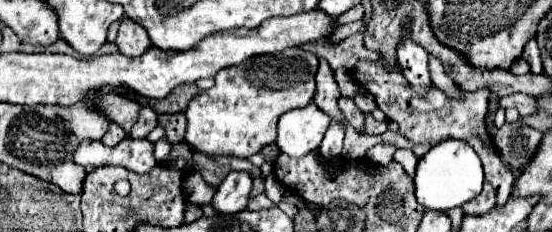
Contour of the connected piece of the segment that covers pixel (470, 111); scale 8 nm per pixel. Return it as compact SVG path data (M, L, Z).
M361 61L353 69L353 79L375 97L377 107L387 115L387 119L399 123L399 131L409 141L413 141L413 143L439 143L445 139L463 139L465 143L469 143L483 163L485 181L489 181L497 191L497 205L505 205L505 201L509 199L509 195L513 191L515 179L513 179L511 169L497 155L497 151L491 143L491 137L485 129L489 91L479 89L473 93L465 93L463 101L455 101L455 99L449 99L445 93L441 93L437 87L431 87L431 91L425 97L419 97L413 93L413 89L409 87L407 79L403 77L403 73L399 69L387 71L381 61L377 61L377 63Z

